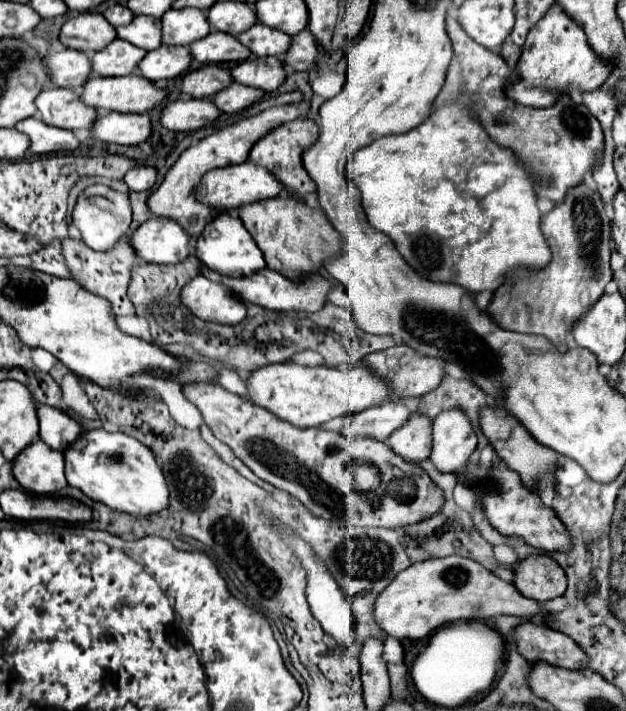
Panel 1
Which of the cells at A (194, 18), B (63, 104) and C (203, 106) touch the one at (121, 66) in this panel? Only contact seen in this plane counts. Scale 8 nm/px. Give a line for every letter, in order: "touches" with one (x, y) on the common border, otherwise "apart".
A: apart
B: apart
C: apart

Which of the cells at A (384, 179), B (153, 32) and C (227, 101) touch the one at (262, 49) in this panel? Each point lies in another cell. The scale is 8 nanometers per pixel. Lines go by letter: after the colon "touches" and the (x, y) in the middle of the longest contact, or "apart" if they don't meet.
A: apart
B: apart
C: apart

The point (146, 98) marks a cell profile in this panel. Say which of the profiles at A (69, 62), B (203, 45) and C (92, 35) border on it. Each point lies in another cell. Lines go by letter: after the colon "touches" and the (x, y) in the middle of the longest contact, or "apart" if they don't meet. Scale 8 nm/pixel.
A: touches (84, 83)
B: apart
C: apart

